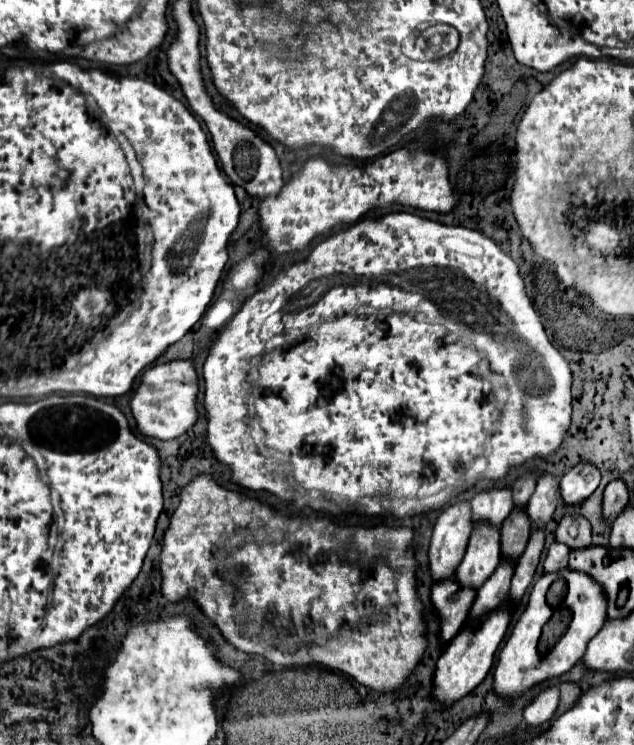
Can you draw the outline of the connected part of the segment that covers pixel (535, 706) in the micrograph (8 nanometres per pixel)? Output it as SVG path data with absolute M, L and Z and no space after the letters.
M553 688L549 690L543 690L527 708L525 708L525 722L529 728L537 728L545 722L549 722L557 710L557 702L559 702L559 696Z

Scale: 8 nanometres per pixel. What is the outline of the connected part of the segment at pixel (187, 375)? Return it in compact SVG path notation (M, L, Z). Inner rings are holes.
M175 360L149 368L143 374L141 384L131 400L131 412L139 434L157 440L173 440L181 436L197 422L195 398L197 398L197 374L191 360Z

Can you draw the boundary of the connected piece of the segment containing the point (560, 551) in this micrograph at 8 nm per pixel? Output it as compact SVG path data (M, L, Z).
M553 542L549 552L547 552L547 558L543 562L545 572L557 572L557 570L565 568L567 566L567 556L569 556L569 548L565 544Z

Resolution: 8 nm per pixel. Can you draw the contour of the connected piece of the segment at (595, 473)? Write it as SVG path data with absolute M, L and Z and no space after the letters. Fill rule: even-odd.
M581 462L581 464L573 466L559 480L559 492L561 492L563 504L567 504L567 506L581 504L583 500L587 500L597 490L599 480L601 480L601 474L593 464Z

